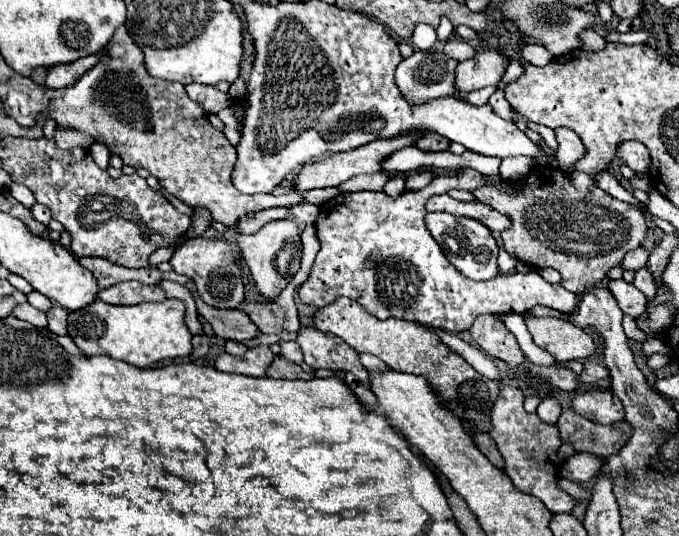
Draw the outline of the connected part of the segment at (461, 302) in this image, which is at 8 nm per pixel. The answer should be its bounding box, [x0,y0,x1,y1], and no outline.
[298,168,578,332]

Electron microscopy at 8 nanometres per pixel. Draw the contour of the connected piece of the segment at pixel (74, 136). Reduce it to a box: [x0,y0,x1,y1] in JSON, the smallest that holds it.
[54,130,94,150]

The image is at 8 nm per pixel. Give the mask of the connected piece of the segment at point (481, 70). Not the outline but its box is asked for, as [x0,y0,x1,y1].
[454,48,506,100]

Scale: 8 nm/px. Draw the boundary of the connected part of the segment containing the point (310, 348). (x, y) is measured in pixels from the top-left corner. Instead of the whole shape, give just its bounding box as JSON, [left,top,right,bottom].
[296,328,370,388]

